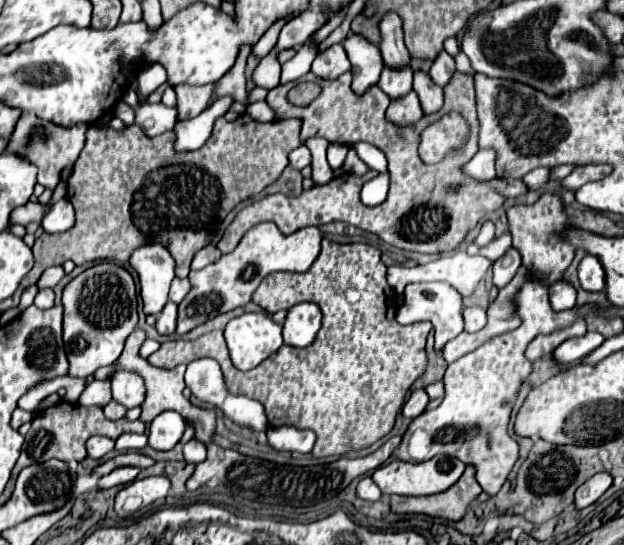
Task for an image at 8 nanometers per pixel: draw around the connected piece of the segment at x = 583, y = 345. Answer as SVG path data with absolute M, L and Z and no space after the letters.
M586 332L580 338L570 338L566 342L562 342L556 350L554 356L562 362L562 364L574 364L576 360L580 360L582 356L586 356L588 352L592 352L594 348L598 348L604 342L604 336L600 332Z

